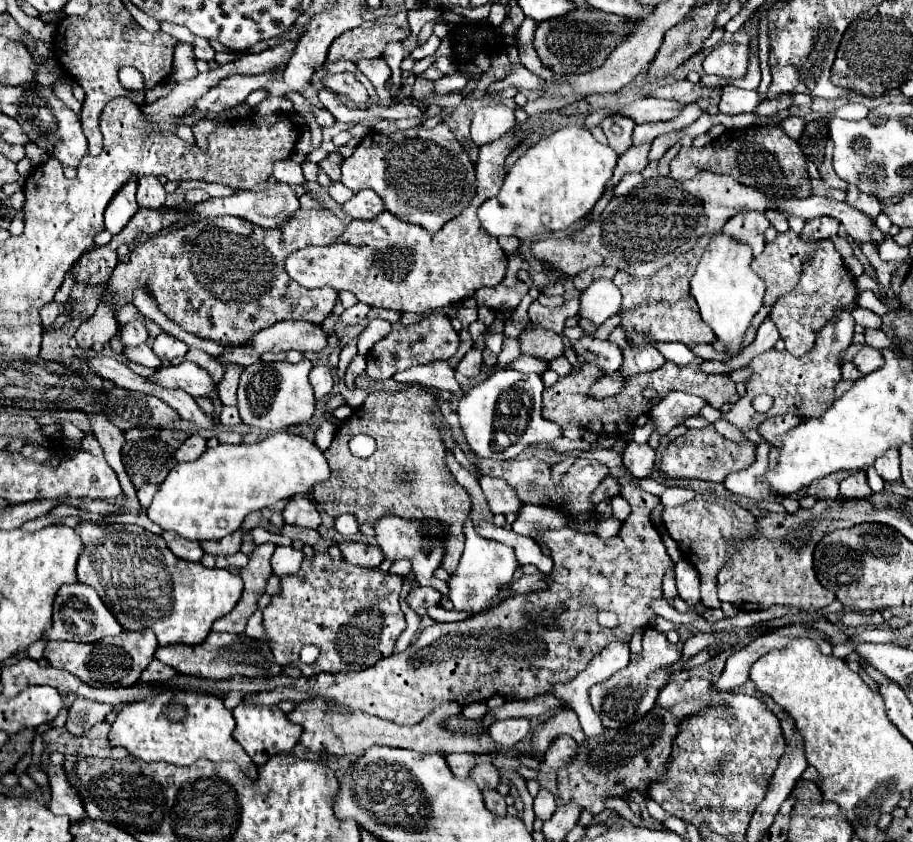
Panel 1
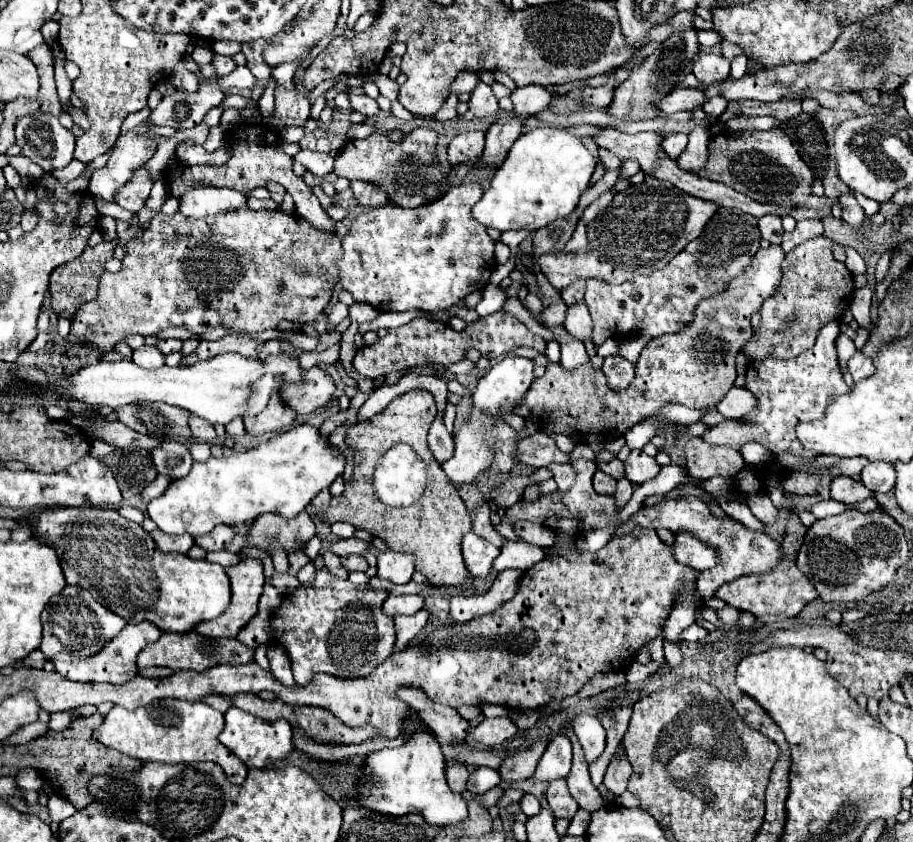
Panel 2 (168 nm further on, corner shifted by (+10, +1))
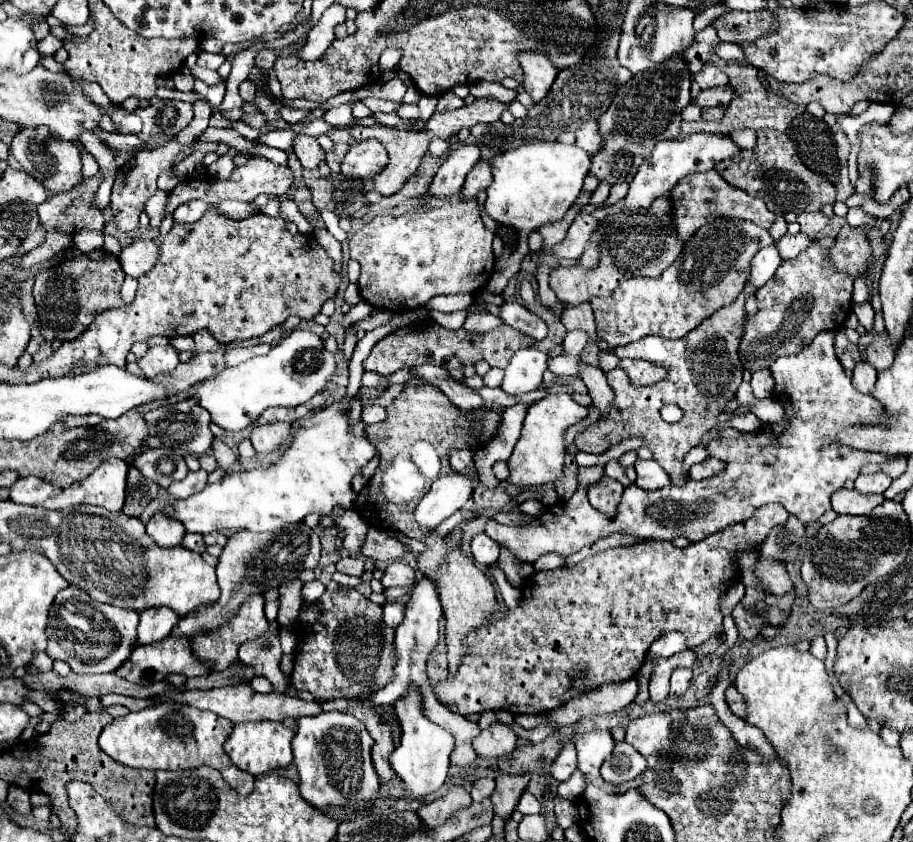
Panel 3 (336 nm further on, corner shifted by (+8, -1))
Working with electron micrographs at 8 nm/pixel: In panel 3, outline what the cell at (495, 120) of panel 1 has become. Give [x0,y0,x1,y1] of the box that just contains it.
[429,144,481,196]

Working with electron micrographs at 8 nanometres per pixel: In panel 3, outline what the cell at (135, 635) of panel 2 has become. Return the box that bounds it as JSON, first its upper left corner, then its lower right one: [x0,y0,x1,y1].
[135,608,177,646]

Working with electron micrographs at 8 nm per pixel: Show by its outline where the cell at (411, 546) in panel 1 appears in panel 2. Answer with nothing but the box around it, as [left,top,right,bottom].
[377,550,413,584]

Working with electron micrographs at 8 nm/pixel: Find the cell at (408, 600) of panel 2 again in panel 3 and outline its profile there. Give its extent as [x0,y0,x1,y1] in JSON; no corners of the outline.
[383,602,405,628]

